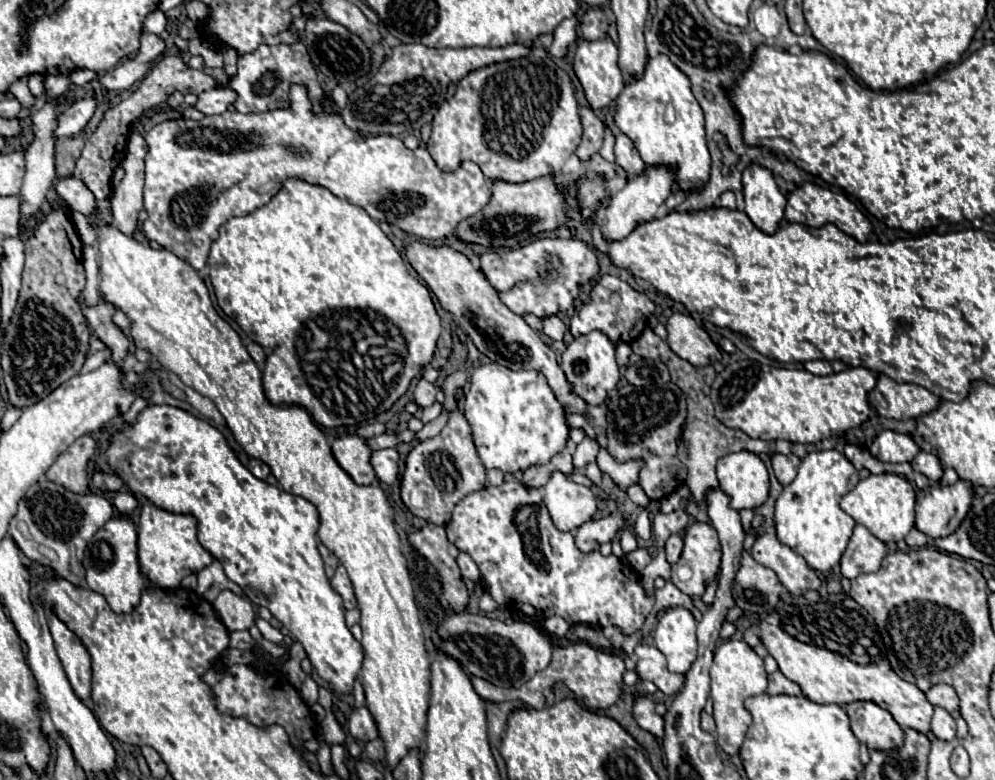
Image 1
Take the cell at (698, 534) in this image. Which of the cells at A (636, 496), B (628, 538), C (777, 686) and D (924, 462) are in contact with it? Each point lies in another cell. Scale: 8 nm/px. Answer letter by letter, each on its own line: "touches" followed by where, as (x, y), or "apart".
A: apart
B: apart
C: apart
D: apart

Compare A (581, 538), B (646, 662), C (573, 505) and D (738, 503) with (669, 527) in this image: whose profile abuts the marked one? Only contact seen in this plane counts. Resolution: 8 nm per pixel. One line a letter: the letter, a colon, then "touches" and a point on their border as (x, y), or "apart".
A: apart
B: apart
C: apart
D: apart

